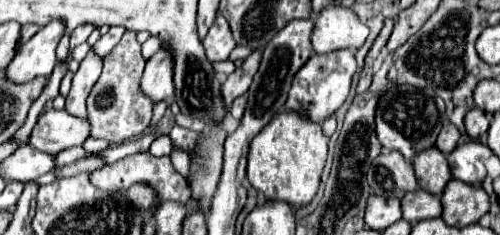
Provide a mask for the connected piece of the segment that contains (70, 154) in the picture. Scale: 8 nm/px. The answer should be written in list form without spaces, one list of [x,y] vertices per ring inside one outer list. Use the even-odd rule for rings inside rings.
[[[70,147],[70,149],[64,149],[64,151],[60,151],[60,153],[54,155],[54,159],[56,159],[56,169],[62,169],[64,165],[78,161],[78,159],[82,159],[84,155],[86,155],[86,151],[84,151],[82,147]]]

